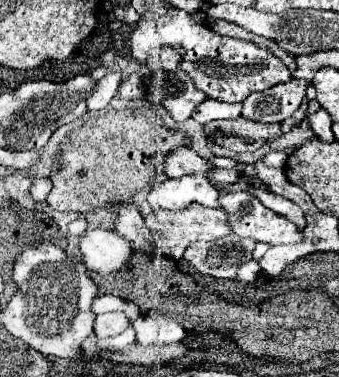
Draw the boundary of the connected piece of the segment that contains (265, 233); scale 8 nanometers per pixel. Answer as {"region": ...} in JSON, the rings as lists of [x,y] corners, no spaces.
{"region":[[[249,192],[221,194],[219,204],[229,212],[229,224],[241,238],[255,238],[267,244],[299,244],[303,242],[303,230],[281,214],[265,208]]]}

